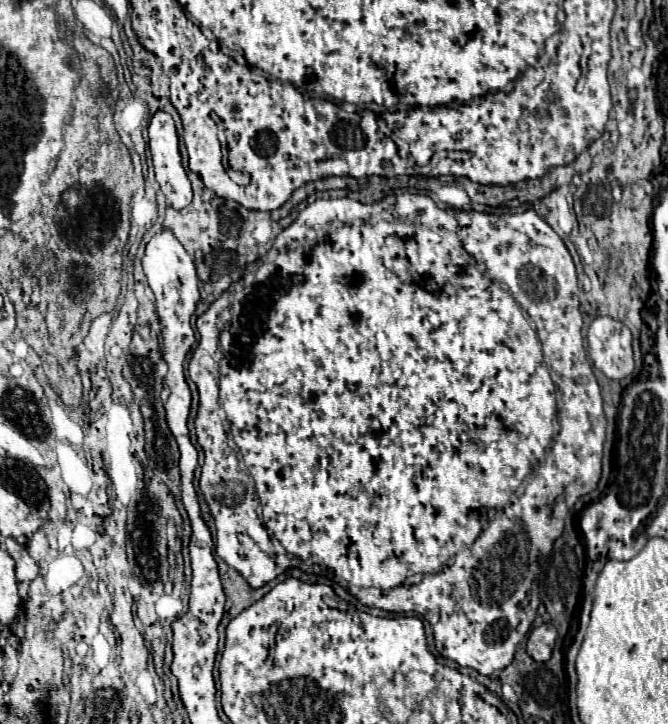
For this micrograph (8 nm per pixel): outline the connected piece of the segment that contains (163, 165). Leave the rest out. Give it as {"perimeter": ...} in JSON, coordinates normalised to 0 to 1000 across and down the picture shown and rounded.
{"perimeter":[[[235,155],[222,174],[226,221],[232,229],[232,243],[241,265],[259,290],[271,290],[286,282],[286,254],[280,249],[277,232],[271,229],[268,193],[262,169],[254,157]]]}

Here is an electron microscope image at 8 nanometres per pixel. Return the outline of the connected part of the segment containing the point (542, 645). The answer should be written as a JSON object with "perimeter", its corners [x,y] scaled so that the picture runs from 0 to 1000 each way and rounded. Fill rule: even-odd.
{"perimeter":[[[810,862],[807,867],[798,867],[789,881],[789,903],[801,914],[819,914],[825,909],[831,881],[834,870],[828,862]]]}

